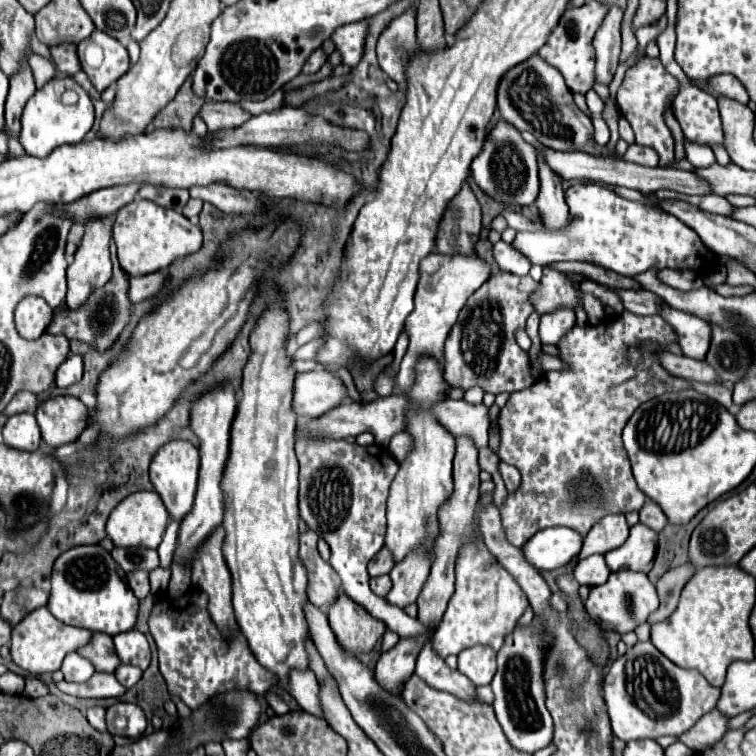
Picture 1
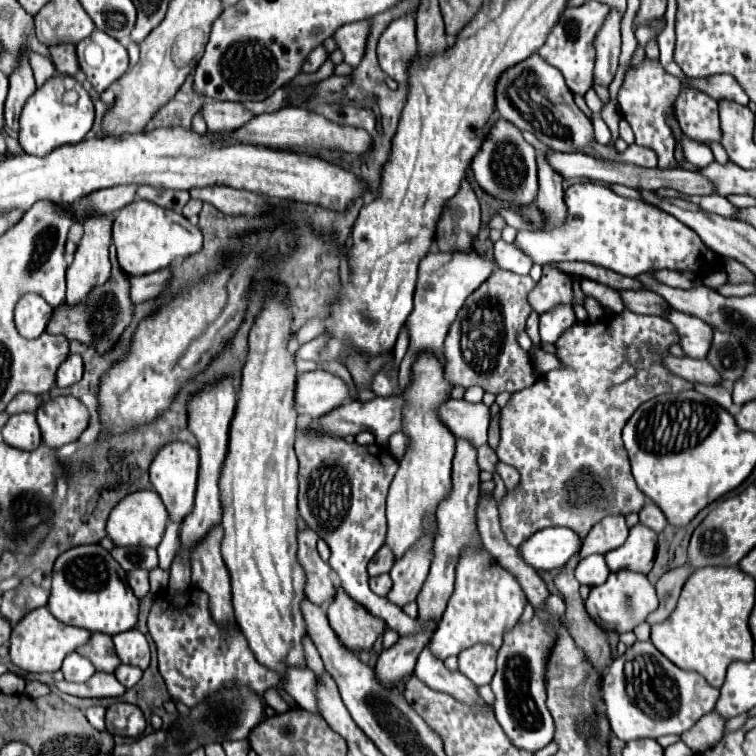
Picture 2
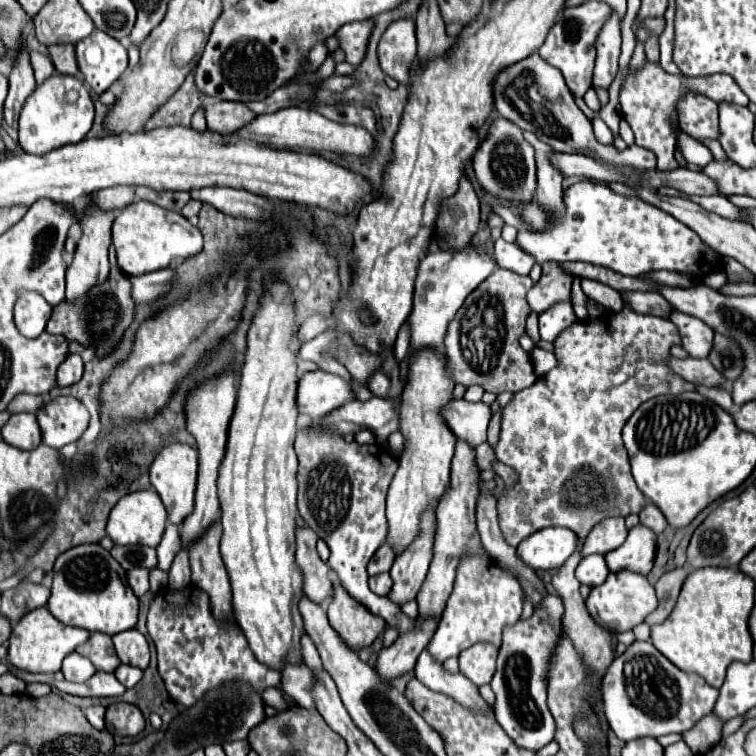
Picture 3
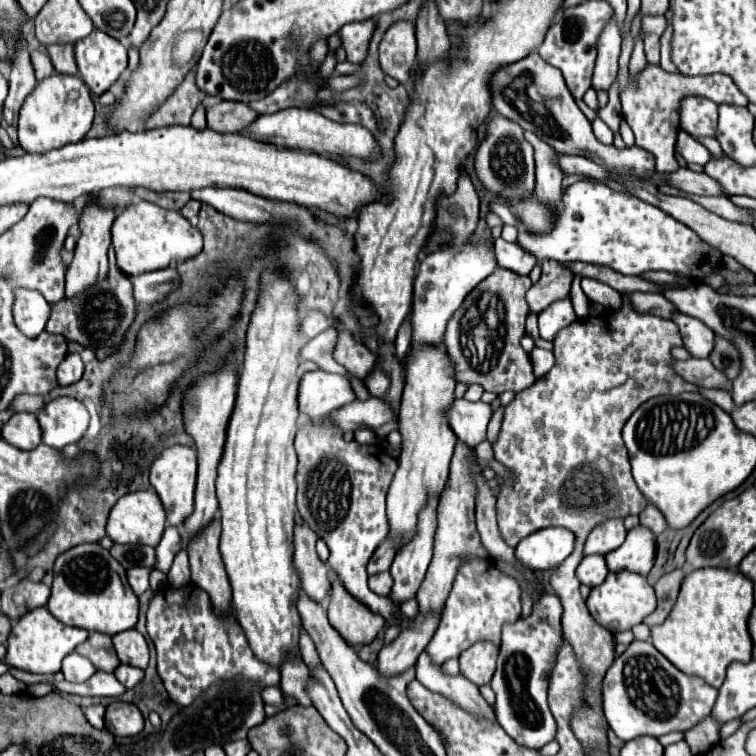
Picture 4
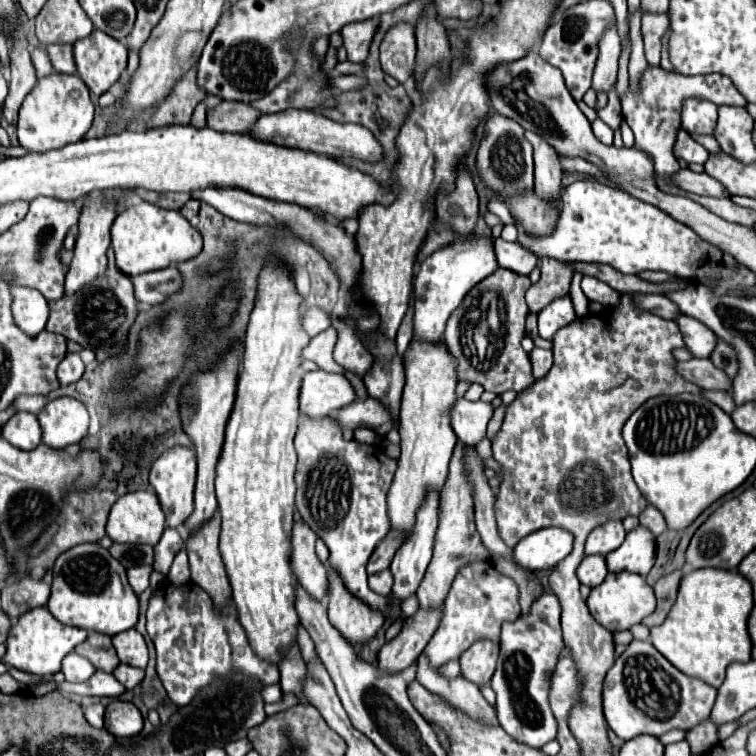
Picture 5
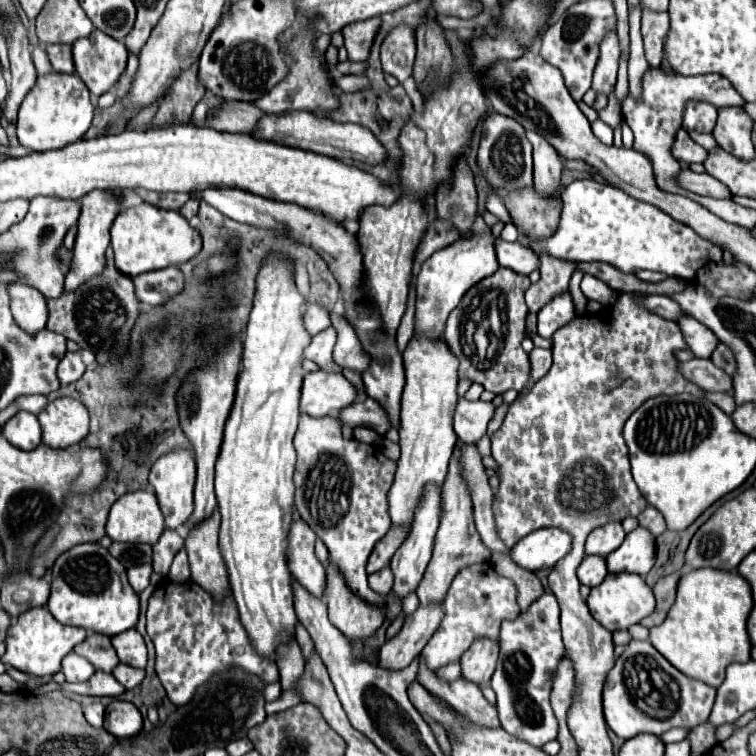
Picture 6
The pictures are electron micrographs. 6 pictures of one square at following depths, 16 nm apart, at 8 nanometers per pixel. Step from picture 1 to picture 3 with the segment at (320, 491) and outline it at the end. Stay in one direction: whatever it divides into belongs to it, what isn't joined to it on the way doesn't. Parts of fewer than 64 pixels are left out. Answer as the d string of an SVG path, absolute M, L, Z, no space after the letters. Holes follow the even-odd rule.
M320 422L300 428L296 434L296 446L298 446L298 456L300 456L300 476L304 476L300 484L300 510L304 512L304 522L314 532L320 530L320 538L328 544L330 568L338 574L346 592L352 598L356 598L360 604L364 604L370 612L382 616L388 622L388 626L394 626L400 632L412 630L414 628L412 618L408 618L388 598L378 596L368 588L368 572L366 572L368 560L374 556L374 552L386 540L386 534L388 534L388 522L384 514L386 492L398 468L398 460L386 454L380 446L376 448L376 446L362 446L358 442L346 442L342 436L336 436L336 432L328 432L328 428L320 428Z

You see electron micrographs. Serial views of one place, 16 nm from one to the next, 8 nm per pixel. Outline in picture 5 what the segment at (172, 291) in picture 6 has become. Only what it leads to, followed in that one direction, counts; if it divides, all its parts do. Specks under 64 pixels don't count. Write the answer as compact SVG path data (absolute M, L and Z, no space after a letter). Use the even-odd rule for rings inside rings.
M162 268L132 278L136 300L142 304L162 304L182 288L182 274L178 268Z

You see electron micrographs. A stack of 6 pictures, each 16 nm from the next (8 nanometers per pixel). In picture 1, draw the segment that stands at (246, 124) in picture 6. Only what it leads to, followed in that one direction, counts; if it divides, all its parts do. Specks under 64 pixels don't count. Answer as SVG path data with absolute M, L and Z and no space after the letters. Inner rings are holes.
M206 102L200 110L200 116L204 118L208 132L236 128L252 118L250 112L246 112L244 108L240 108L240 104L234 102Z

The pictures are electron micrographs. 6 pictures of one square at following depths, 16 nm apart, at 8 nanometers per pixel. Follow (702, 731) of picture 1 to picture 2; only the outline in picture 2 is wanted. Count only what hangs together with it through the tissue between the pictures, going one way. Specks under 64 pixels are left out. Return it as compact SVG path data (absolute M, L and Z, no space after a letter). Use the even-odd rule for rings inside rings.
M710 712L704 718L700 718L688 732L682 734L682 742L686 742L686 746L694 754L702 754L704 750L708 750L710 746L714 746L716 742L722 740L724 724L726 724L726 720L720 720L720 716L716 716L716 712Z

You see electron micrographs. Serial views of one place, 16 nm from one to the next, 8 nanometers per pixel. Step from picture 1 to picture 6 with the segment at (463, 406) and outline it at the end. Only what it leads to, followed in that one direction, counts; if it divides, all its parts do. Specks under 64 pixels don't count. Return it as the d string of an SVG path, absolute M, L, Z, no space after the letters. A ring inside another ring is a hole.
M458 400L456 412L454 412L454 430L460 440L478 442L488 428L488 422L494 416L494 404L492 402L470 402L470 400Z

